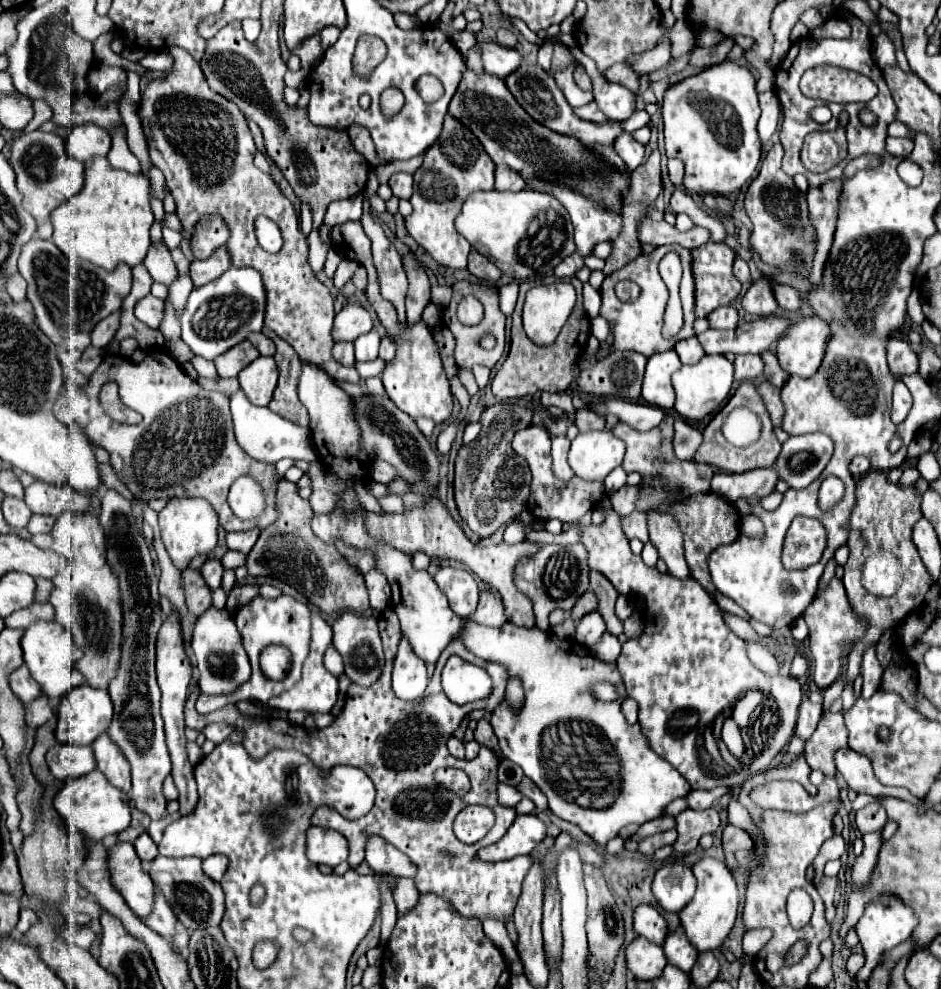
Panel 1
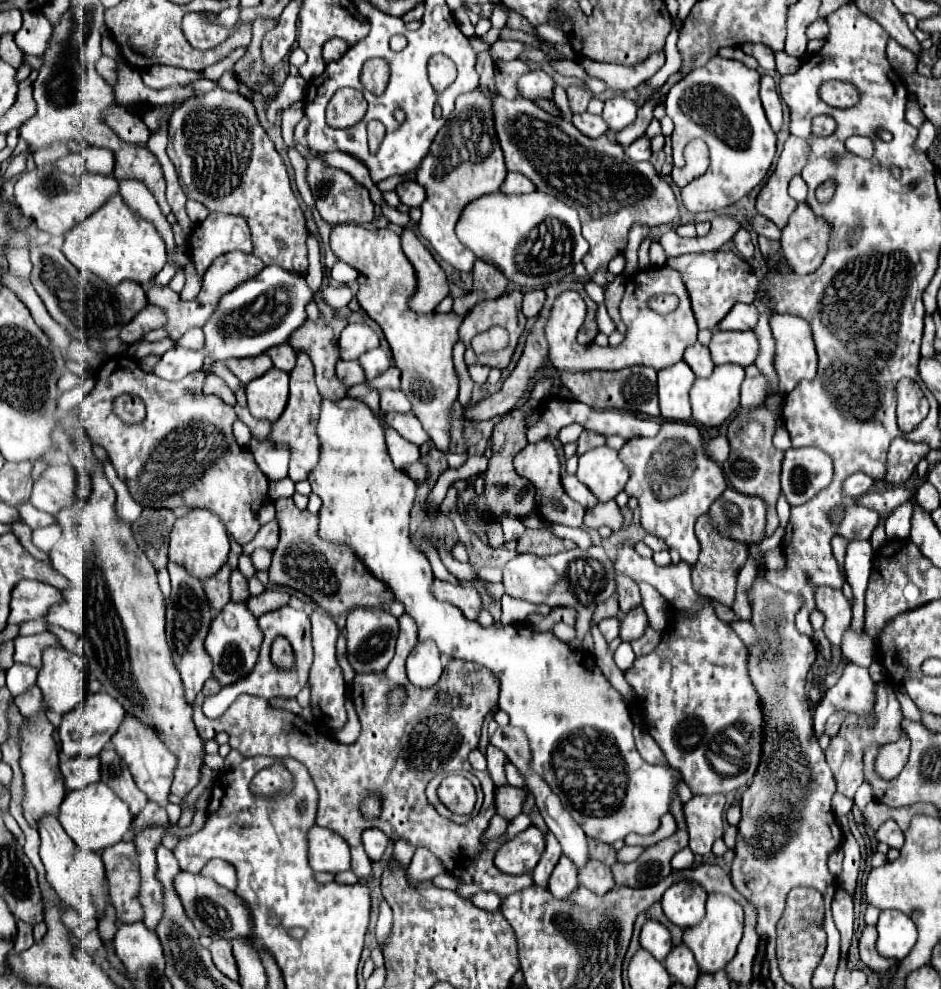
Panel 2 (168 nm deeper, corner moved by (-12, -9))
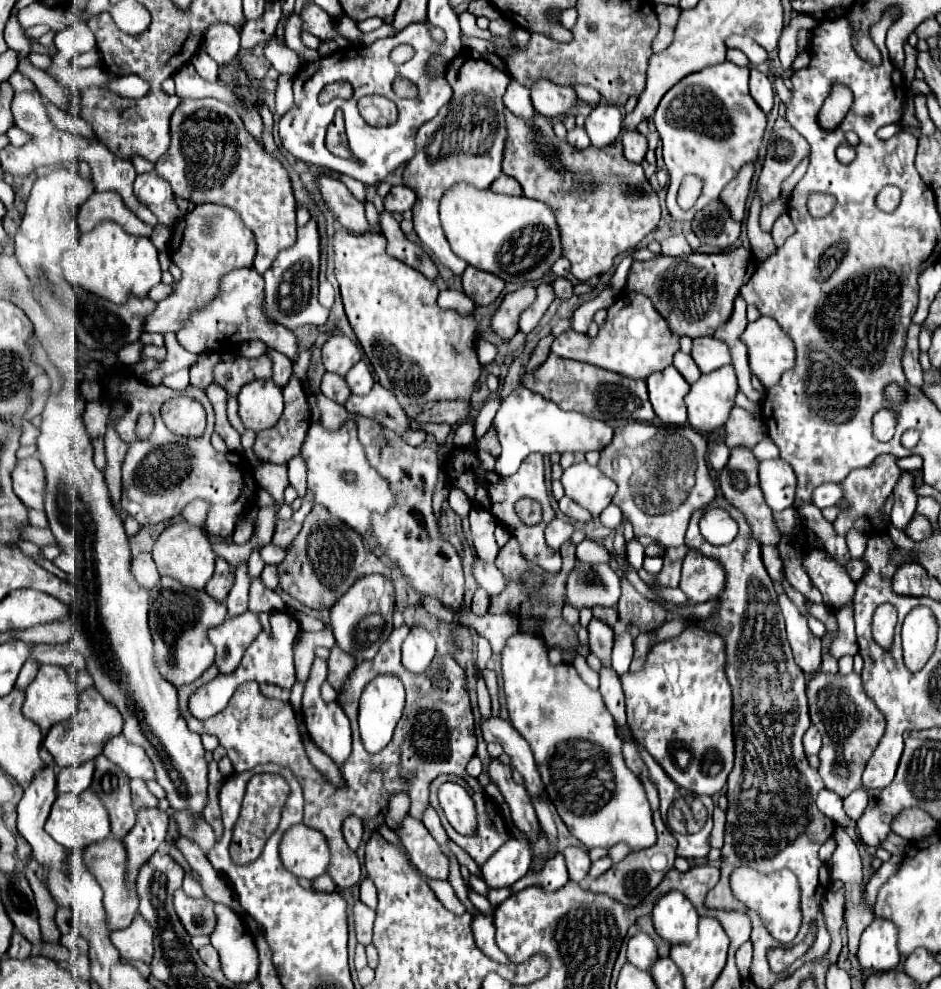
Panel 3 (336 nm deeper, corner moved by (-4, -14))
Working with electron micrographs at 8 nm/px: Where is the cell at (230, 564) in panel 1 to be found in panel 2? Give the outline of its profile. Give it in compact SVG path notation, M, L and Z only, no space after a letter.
M259 548L259 550L253 552L253 564L255 564L255 570L269 570L271 560L273 560L273 550Z

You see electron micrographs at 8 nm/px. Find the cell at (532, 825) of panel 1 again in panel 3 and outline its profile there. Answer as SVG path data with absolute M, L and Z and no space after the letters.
M509 839L501 845L481 867L483 879L489 887L511 887L531 867L533 851L523 839Z

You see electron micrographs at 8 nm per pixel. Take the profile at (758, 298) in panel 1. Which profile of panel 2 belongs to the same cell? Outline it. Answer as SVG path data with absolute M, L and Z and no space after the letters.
M799 204L791 214L781 234L781 246L787 262L797 274L813 272L821 264L821 258L825 258L829 240L827 228L825 220L817 218L807 204Z

